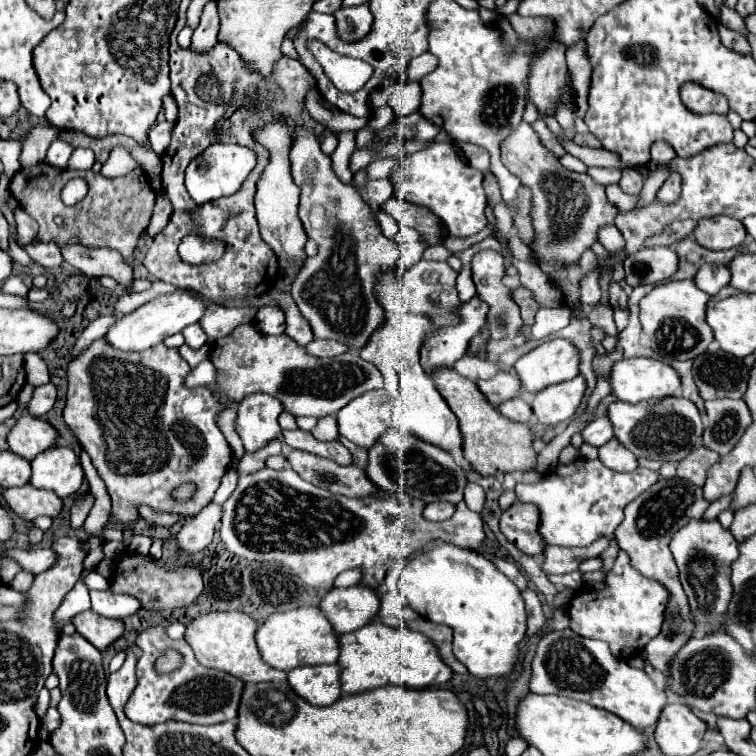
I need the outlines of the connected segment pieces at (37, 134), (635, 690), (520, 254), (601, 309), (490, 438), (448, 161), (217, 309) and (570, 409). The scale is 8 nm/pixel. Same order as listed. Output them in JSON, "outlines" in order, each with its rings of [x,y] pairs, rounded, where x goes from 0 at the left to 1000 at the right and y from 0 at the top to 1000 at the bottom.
{"outlines":[[[[48,165],[32,184],[29,184],[29,202],[26,202],[26,218],[29,221],[42,221],[61,208],[63,189],[74,184],[79,171],[66,168],[66,165]]],[[[730,835],[712,851],[704,874],[701,914],[714,919],[746,919],[786,935],[802,938],[841,964],[868,959],[873,940],[881,933],[881,914],[870,911],[852,885],[841,885],[823,872],[815,872],[799,848],[786,848],[762,840],[759,835]]],[[[677,311],[675,313],[675,319],[672,319],[672,324],[677,327],[677,337],[683,340],[683,343],[690,343],[690,345],[701,345],[701,332],[698,332],[698,324],[685,313],[685,311]]],[[[788,403],[783,414],[778,414],[778,422],[783,430],[799,435],[804,443],[812,443],[817,448],[817,435],[812,430],[812,422],[810,422],[810,406],[802,406],[802,403]]],[[[577,488],[571,491],[571,501],[582,522],[590,528],[595,541],[603,546],[608,557],[608,570],[614,578],[614,604],[635,628],[653,628],[656,623],[677,626],[677,623],[701,623],[709,615],[709,597],[704,594],[704,570],[698,562],[680,560],[659,549],[659,544],[640,528],[640,520],[630,512],[627,504],[611,499],[603,488]]],[[[571,189],[545,202],[537,208],[529,226],[532,230],[524,230],[524,242],[520,243],[520,259],[574,279],[587,295],[593,295],[595,311],[619,313],[643,300],[646,290],[640,276],[646,274],[646,266],[639,247],[639,230],[616,213],[608,213],[608,202],[601,189]]],[[[275,403],[275,411],[265,422],[265,433],[275,443],[275,451],[283,454],[286,448],[304,443],[315,430],[336,425],[336,419],[339,419],[339,406]]],[[[770,496],[754,501],[751,507],[735,507],[735,512],[722,512],[720,517],[709,520],[704,530],[704,544],[717,562],[733,565],[735,560],[743,560],[762,546],[772,517],[775,501]]]]}

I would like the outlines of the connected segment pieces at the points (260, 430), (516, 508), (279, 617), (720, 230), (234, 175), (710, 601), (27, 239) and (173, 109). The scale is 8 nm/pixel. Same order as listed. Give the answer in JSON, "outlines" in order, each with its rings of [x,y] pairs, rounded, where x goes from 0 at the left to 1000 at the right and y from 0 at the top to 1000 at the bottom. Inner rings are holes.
{"outlines":[[[[333,520],[315,536],[312,570],[325,599],[336,599],[373,575],[373,565],[368,562],[368,549],[373,544],[373,533],[349,520]]],[[[683,663],[664,679],[661,702],[696,734],[717,734],[722,726],[720,713],[712,708],[714,676],[704,665]]],[[[394,803],[376,811],[357,813],[349,827],[339,835],[339,851],[347,864],[347,872],[373,888],[384,888],[397,880],[429,880],[429,877],[444,877],[450,866],[447,853],[447,837],[442,835],[439,824],[429,811],[423,811],[421,803]]],[[[950,287],[950,290],[929,290],[918,303],[921,321],[942,329],[942,332],[958,332],[976,327],[987,313],[987,300],[981,292],[968,287]]],[[[286,189],[278,192],[267,205],[262,205],[246,224],[246,250],[251,255],[251,261],[259,269],[275,269],[291,261],[302,261],[310,258],[317,245],[323,242],[323,237],[328,237],[328,231],[333,229],[333,224],[341,216],[341,205],[323,192],[299,192],[299,189]]],[[[915,687],[907,697],[894,702],[889,710],[886,726],[899,753],[899,769],[905,782],[910,784],[910,798],[915,808],[915,819],[926,835],[942,837],[960,827],[963,798],[968,792],[968,771],[966,771],[966,747],[976,739],[976,718],[971,708],[958,700],[950,687],[929,689]]],[[[21,276],[21,298],[24,298],[24,321],[26,327],[48,324],[48,295],[42,287],[34,284],[32,276]]],[[[222,124],[217,127],[214,135],[220,159],[230,163],[235,155],[235,143],[230,128]]]]}

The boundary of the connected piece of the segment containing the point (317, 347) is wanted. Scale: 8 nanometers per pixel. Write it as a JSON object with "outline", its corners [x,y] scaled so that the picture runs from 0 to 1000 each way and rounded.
{"outline":[[[415,448],[405,456],[407,467],[415,472],[444,472],[447,467],[458,467],[460,459],[450,451],[437,451],[437,448]]]}

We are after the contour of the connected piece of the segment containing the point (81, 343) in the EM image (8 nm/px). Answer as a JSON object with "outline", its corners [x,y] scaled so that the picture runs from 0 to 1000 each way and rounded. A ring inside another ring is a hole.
{"outline":[[[140,417],[140,419],[130,419],[124,422],[114,435],[111,440],[106,443],[106,448],[101,451],[101,459],[95,464],[95,472],[106,464],[106,462],[114,462],[114,456],[119,456],[124,448],[130,446],[138,446],[143,440],[143,433],[148,433],[148,427],[153,427],[153,422],[159,422],[156,417]]]}

